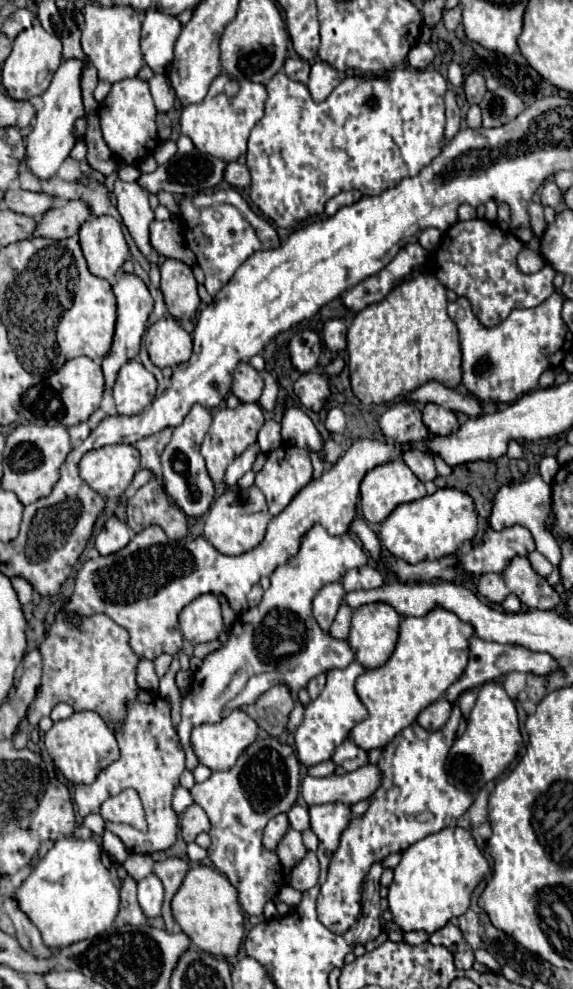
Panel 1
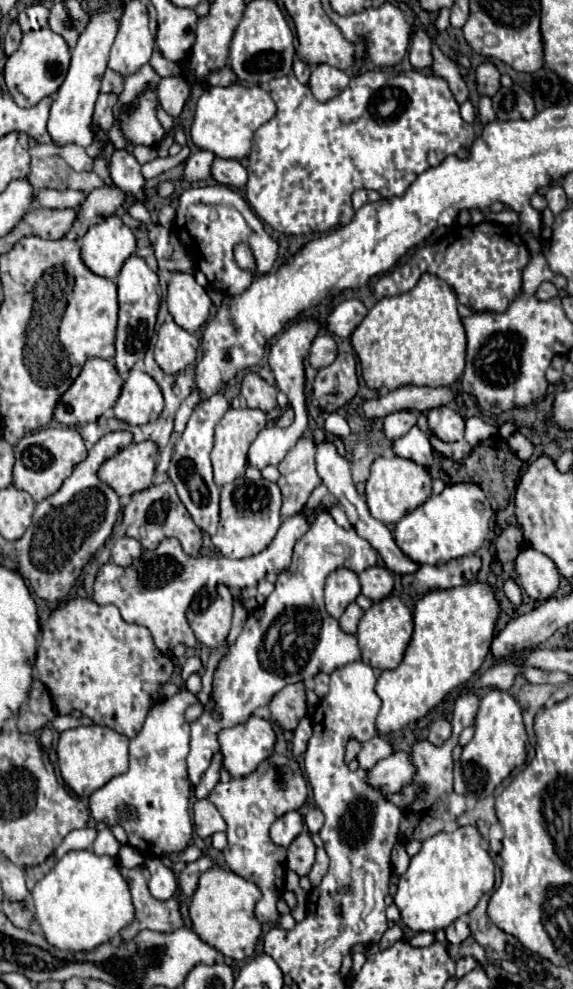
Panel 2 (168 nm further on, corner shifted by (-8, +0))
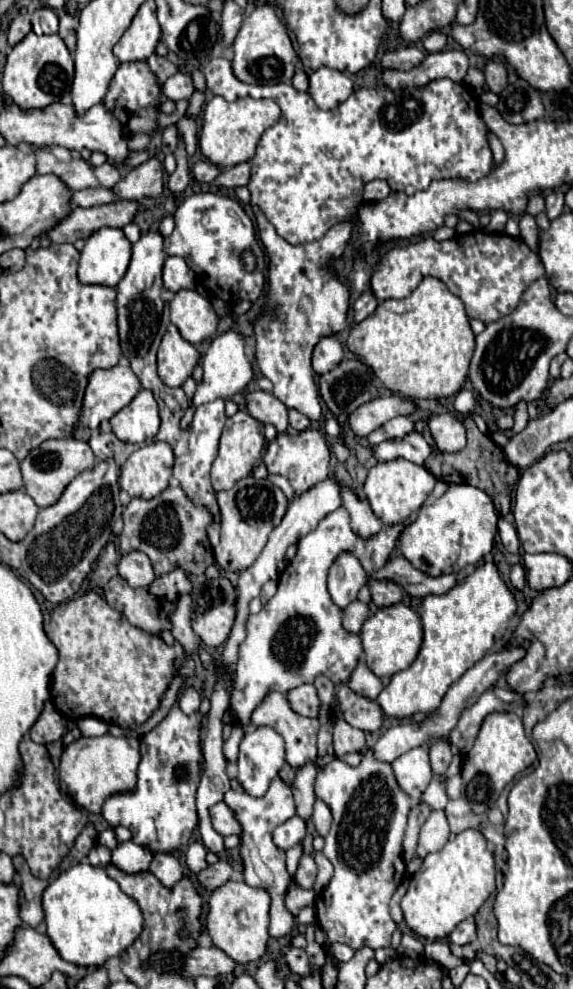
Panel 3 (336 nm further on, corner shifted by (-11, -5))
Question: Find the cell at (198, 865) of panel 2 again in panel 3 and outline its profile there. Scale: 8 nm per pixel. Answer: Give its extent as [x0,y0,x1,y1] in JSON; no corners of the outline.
[197,860,231,890]

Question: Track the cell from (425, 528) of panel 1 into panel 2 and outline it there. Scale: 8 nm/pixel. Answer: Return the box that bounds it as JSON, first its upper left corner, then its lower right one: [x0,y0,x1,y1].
[394,483,492,565]

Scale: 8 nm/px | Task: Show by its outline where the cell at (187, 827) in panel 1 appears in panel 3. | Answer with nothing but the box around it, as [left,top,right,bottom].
[211,802,241,836]

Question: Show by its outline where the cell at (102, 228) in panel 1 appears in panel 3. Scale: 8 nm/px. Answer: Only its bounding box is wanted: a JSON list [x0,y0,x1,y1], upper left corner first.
[79,228,131,286]

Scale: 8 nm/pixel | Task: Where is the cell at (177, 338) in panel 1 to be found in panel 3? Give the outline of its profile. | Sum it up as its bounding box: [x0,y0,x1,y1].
[157,324,199,388]

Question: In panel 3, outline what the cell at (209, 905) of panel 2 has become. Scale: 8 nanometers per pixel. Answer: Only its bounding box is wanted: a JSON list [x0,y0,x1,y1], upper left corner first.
[207,880,271,964]

